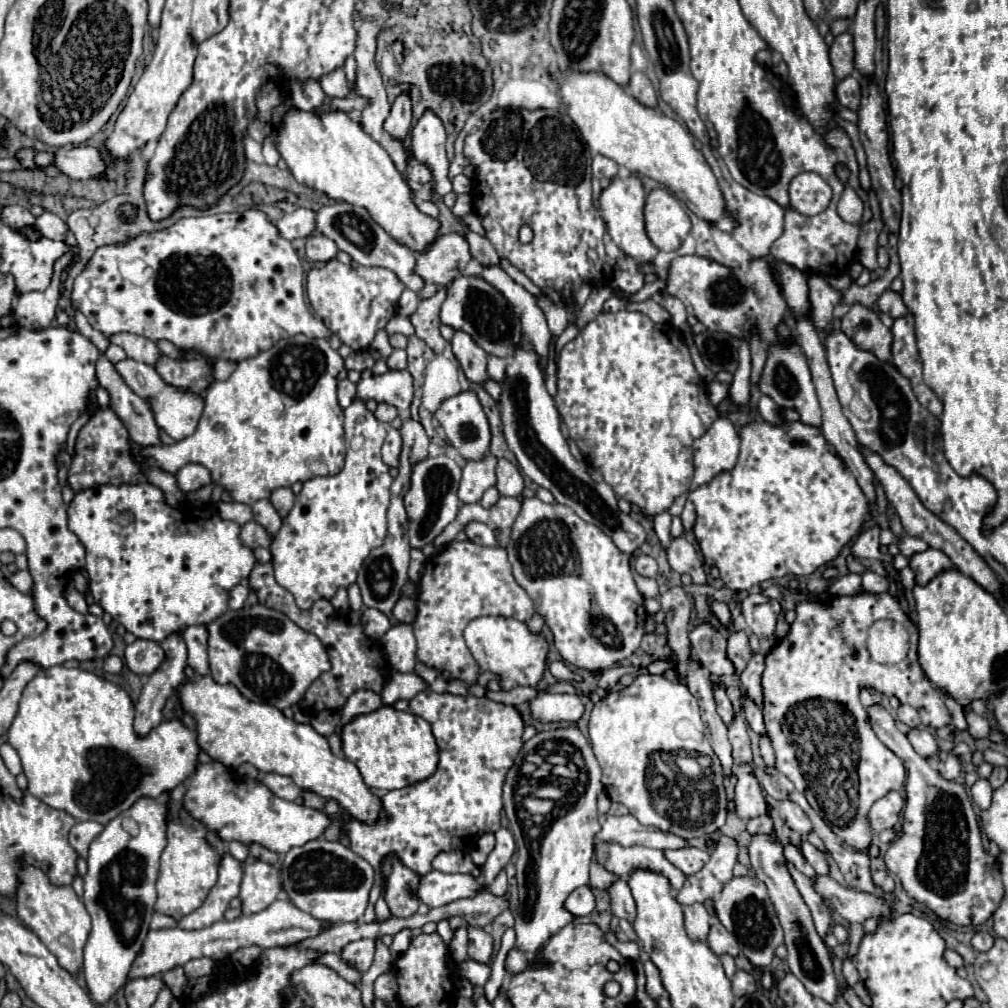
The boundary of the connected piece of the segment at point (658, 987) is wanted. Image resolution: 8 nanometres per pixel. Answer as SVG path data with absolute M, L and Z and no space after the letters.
M645 959L643 965L645 965L645 975L647 975L647 993L657 1001L665 991L663 983L661 983L661 977L659 977L659 971L649 959Z

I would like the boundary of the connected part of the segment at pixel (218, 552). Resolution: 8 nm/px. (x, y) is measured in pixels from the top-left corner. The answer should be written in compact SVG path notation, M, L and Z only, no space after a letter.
M105 483L79 491L67 509L69 529L85 547L85 571L89 577L89 591L97 605L103 607L117 623L139 639L163 641L167 635L183 631L191 625L209 625L229 607L229 593L241 579L249 577L255 557L239 539L241 527L225 521L217 511L197 513L197 521L185 519L183 511L165 501L159 487L139 483Z

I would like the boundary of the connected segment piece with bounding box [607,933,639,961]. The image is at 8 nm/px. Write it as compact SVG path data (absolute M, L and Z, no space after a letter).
M607 933L607 941L625 957L625 959L631 959L631 961L637 961L639 959L639 947L635 943L619 943L615 939L615 935Z

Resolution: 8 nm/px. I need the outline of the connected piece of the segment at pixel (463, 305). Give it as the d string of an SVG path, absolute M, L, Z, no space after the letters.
M459 275L455 277L447 287L447 297L441 305L441 323L455 329L465 331L471 335L471 339L487 353L497 357L513 357L515 349L523 341L523 329L513 313L511 321L511 305L503 297L501 291L497 291L493 285L489 285L483 277L477 275Z

